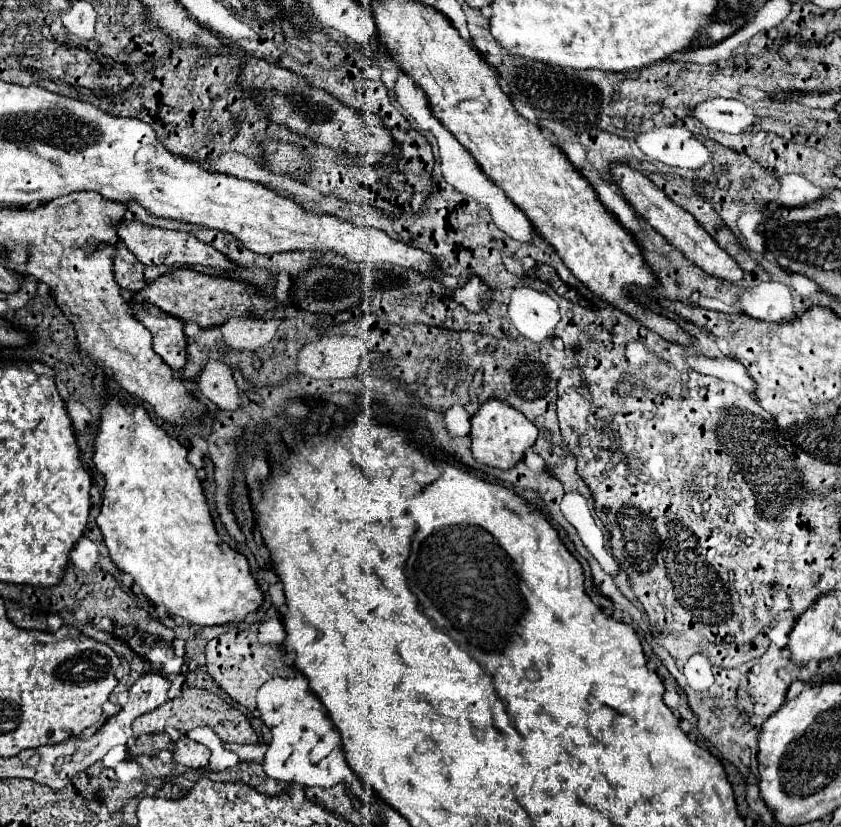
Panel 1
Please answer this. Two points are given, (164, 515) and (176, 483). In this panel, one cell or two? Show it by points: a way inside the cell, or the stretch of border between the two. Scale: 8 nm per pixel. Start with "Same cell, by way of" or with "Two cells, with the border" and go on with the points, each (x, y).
Same cell, by way of (173, 500)

